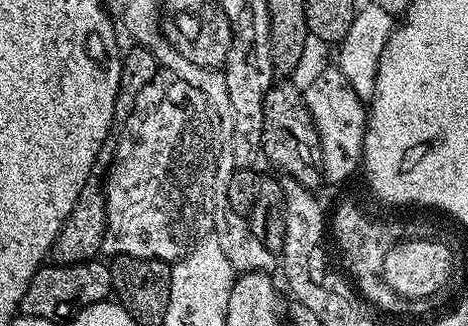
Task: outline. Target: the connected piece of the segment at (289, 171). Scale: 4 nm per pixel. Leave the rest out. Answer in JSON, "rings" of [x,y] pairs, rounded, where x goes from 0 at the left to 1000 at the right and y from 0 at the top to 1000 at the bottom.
{"rings":[[[588,255],[564,291],[564,390],[556,402],[558,466],[566,491],[577,491],[594,518],[605,518],[611,537],[652,567],[656,580],[677,583],[677,567],[690,564],[690,503],[686,439],[667,353],[652,322],[647,276],[626,255]]]}

